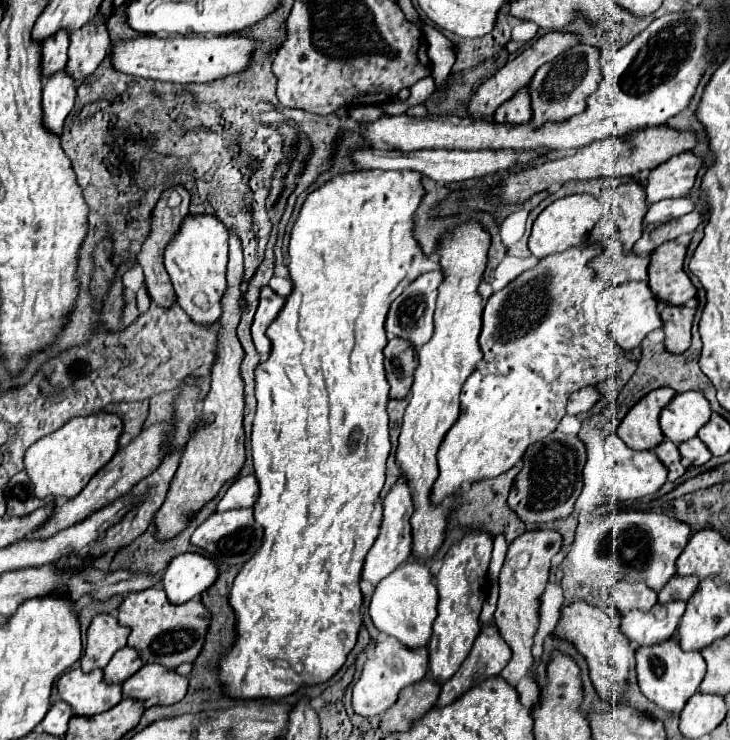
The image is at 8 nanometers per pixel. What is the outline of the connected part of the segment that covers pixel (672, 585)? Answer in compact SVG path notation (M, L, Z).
M675 575L659 591L659 603L669 603L669 601L675 601L675 599L687 601L695 593L697 585L699 585L697 577L679 577L679 575Z

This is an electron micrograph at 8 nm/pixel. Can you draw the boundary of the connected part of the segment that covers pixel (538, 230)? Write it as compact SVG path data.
M577 193L577 195L567 195L563 199L553 201L549 207L545 207L539 217L533 223L533 231L529 235L529 251L533 257L543 259L553 253L563 253L573 245L583 245L603 215L603 205L589 193Z

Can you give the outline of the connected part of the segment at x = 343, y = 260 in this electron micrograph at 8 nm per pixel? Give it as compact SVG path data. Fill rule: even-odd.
M353 171L345 175L333 177L329 183L313 191L295 221L291 243L289 243L289 273L293 279L293 293L289 295L283 311L269 327L267 335L273 343L273 351L267 363L261 363L255 371L255 397L257 411L253 419L253 435L251 435L251 451L253 451L253 467L259 483L259 499L253 505L255 521L263 527L263 541L259 551L243 565L239 575L233 581L229 593L229 605L235 613L235 633L237 639L225 657L219 661L219 681L223 685L223 693L231 699L283 699L293 695L305 685L319 685L329 681L347 661L347 655L357 643L357 635L361 629L361 605L363 593L359 589L361 569L367 551L375 543L379 535L379 525L383 519L383 507L379 493L385 483L385 461L391 451L389 443L389 427L387 427L387 411L385 405L389 401L389 383L385 379L383 369L383 349L387 345L385 335L385 317L389 305L403 293L403 289L427 271L441 270L441 265L433 259L427 259L417 241L413 239L413 213L417 211L425 191L421 185L421 173L417 171Z

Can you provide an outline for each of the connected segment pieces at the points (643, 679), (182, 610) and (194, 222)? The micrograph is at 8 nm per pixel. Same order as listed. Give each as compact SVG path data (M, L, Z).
M675 631L675 637L671 641L665 641L663 645L649 645L639 647L635 653L635 671L637 671L637 683L641 693L653 701L659 709L681 713L687 699L697 691L699 683L705 677L705 661L701 653L695 651L683 651L679 645L679 637Z
M161 585L127 595L119 607L119 623L131 627L129 645L133 649L139 649L143 663L161 663L169 669L197 659L205 643L209 621L211 611L199 599L175 605L167 601L167 593Z
M187 215L179 233L165 249L165 269L171 277L177 303L183 311L197 321L197 325L213 325L219 321L223 309L221 299L227 291L227 259L229 259L229 233L225 225L213 215Z

